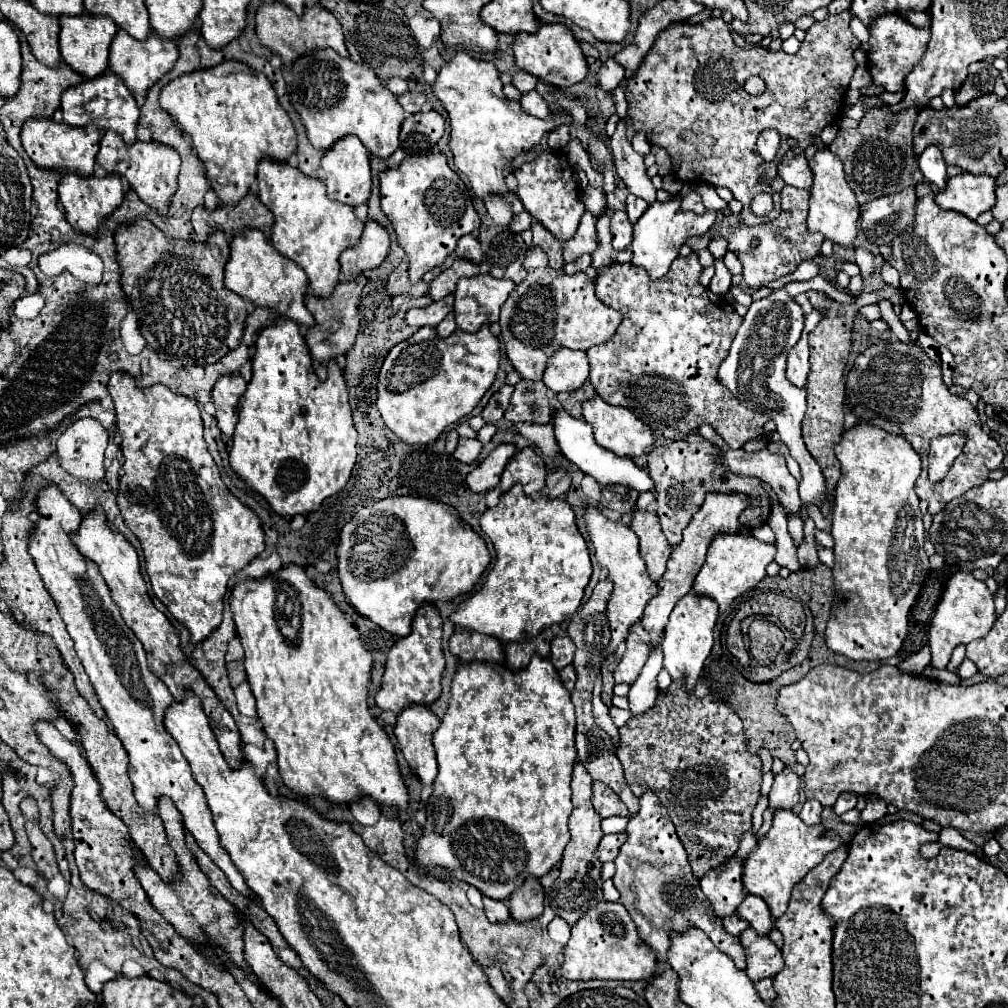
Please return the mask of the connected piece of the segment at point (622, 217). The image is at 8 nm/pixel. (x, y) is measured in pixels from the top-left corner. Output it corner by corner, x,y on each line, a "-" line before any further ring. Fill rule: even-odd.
614,211
610,233
612,233
612,247
616,251
622,251
632,243
632,223
628,221
626,211

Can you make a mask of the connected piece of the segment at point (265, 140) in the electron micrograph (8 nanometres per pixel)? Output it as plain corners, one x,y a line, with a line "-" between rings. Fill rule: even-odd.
224,61
212,69
202,69
170,81
160,93
160,107
182,127
186,135
190,135
192,147
196,149
198,159
204,163
208,181
222,205
238,205
240,199
246,197
252,183
256,181
258,163
264,157
272,157
274,161
288,161
298,147
292,121
278,103
268,77
254,75
238,61

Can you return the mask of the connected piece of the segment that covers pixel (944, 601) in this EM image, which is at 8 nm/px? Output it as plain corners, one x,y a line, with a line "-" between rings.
958,571
954,573
944,589
944,595
936,607
936,613
930,621
930,631
928,631
928,643
932,649
932,667
944,669
952,657
952,651
956,645
966,645
974,639
984,637
996,621
996,609
994,609
994,595
986,587
984,581
978,581
972,573
968,571

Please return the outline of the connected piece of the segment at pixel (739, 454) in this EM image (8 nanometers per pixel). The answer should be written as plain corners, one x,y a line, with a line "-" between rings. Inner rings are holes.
730,449
724,453
724,463
730,467
732,473
758,477
760,481
768,483
786,513
798,515
800,513
800,497
798,497
798,481
786,469
786,461
782,455
774,455
768,449
760,449
754,453
746,453
744,449

